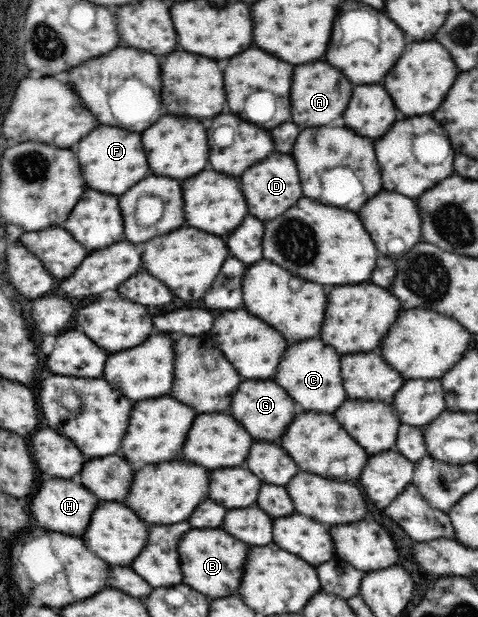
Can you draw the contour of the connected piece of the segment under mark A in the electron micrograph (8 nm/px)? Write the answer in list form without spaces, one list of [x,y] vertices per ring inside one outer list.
[[[312,62],[296,66],[292,76],[292,122],[300,126],[326,126],[340,118],[348,106],[352,94],[352,84],[330,64]]]

